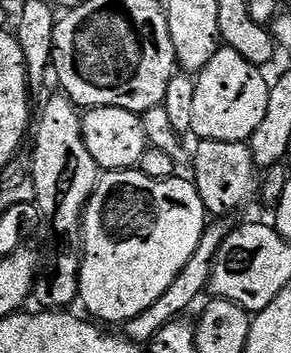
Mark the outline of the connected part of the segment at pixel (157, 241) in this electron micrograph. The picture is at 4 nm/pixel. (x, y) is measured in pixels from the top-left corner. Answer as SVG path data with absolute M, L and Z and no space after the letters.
M140 168L106 172L98 180L81 223L83 252L79 301L90 313L86 314L98 322L110 321L120 326L147 311L147 307L175 283L175 275L187 267L195 255L195 247L199 247L199 239L205 234L206 224L205 204L199 199L199 191L192 180L185 178L184 181L181 175L168 177L165 181L151 179L143 175Z

